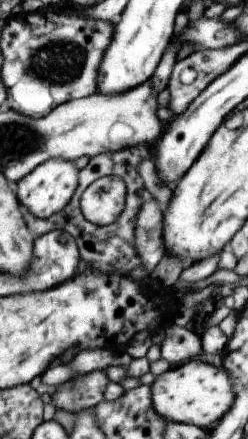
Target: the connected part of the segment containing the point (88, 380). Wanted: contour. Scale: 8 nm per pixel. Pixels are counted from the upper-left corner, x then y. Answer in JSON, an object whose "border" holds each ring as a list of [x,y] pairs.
{"border":[[[93,370],[58,385],[51,403],[62,411],[72,413],[94,408],[104,400],[104,389],[110,382],[106,371]]]}

